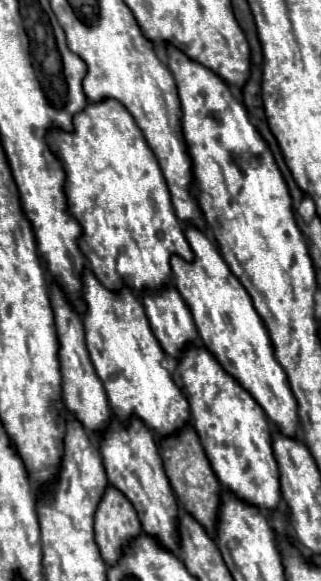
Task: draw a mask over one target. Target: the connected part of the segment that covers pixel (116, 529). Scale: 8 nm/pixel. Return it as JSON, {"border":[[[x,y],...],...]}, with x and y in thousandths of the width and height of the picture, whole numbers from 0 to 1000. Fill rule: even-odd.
{"border":[[[333,835],[296,880],[296,935],[327,969],[358,969],[383,941],[439,917],[439,900],[408,862],[352,835]]]}

